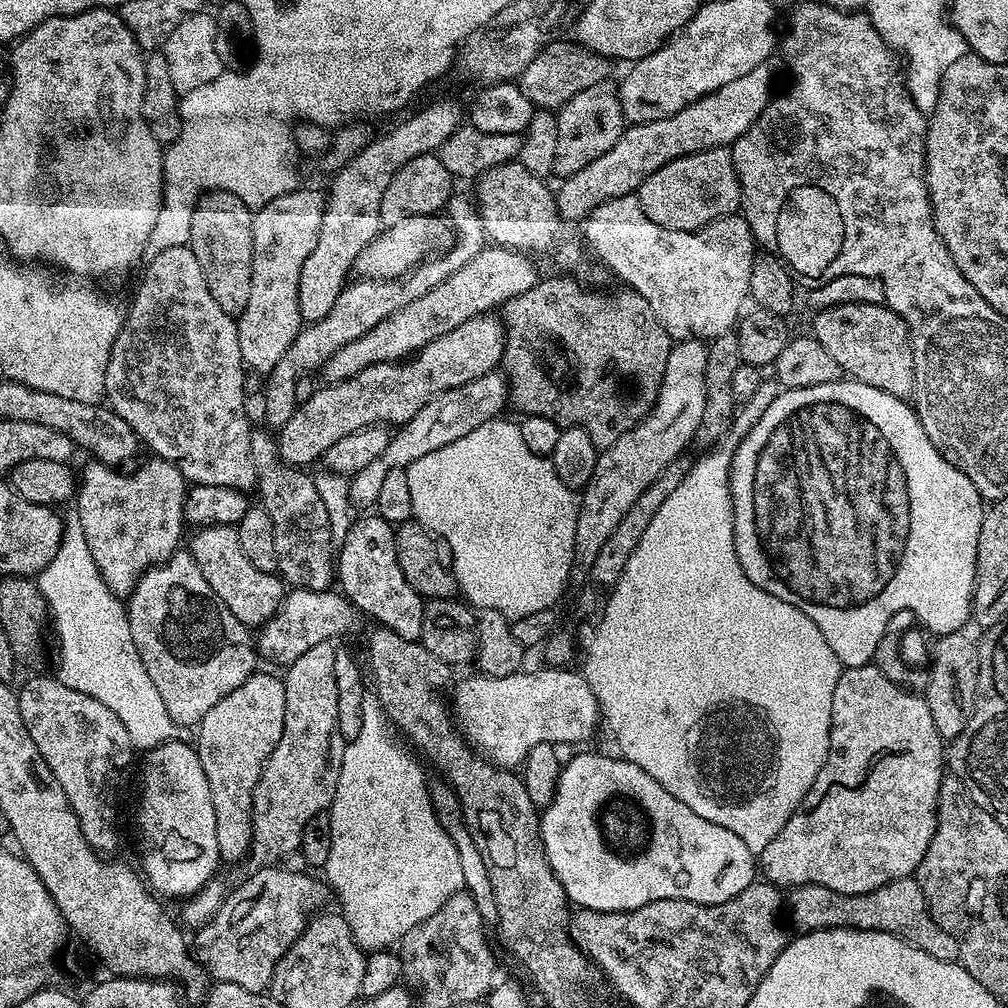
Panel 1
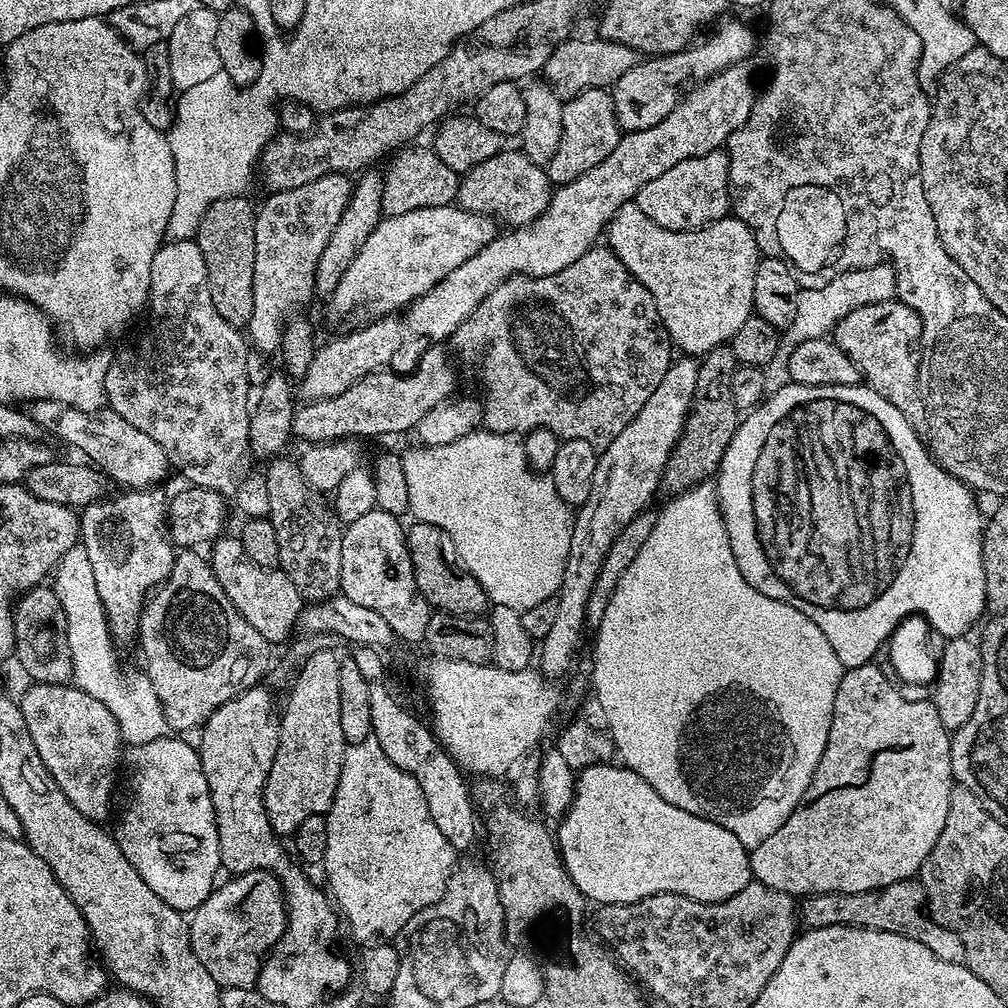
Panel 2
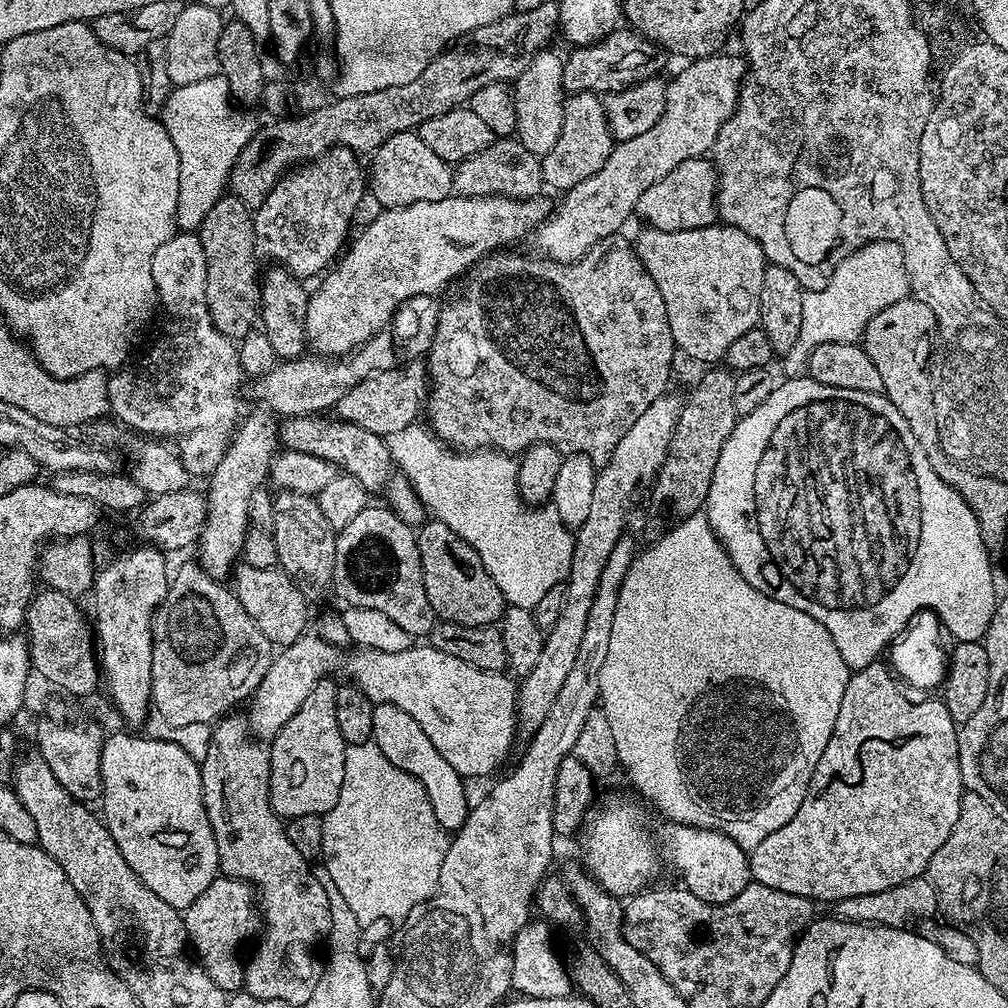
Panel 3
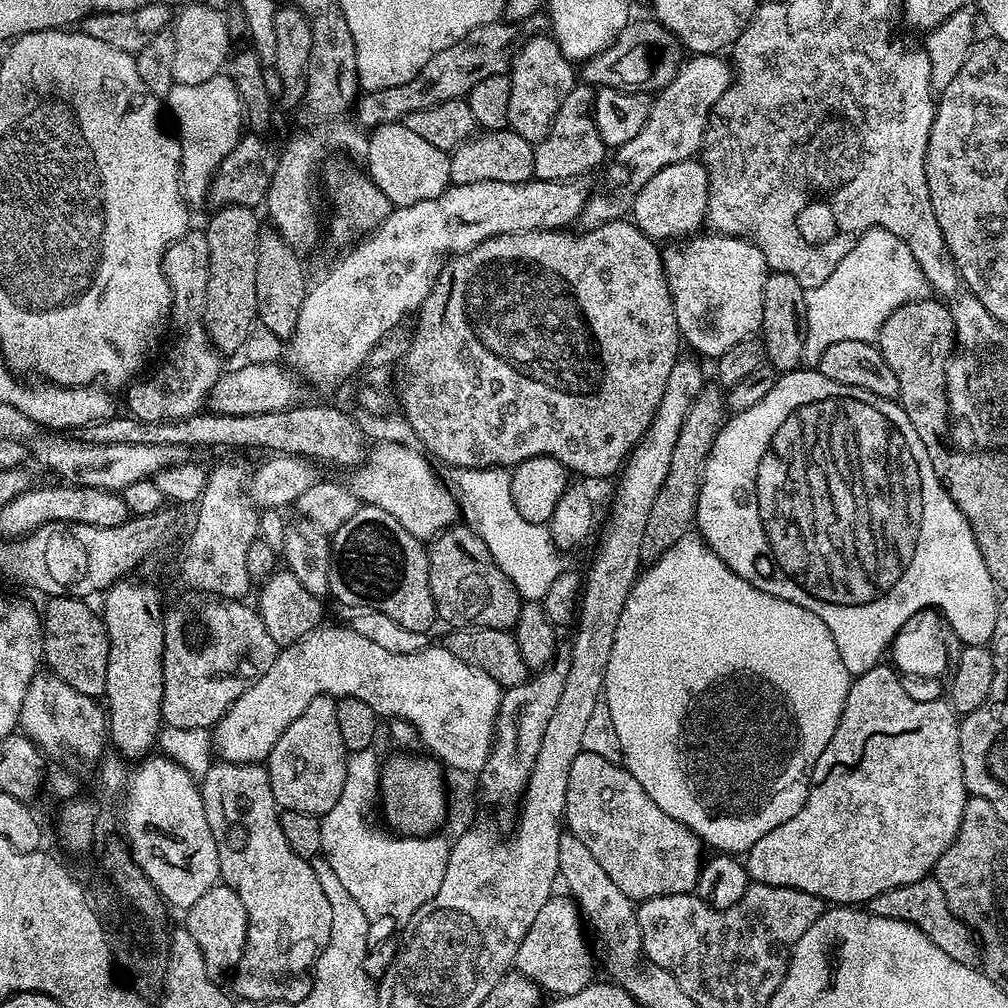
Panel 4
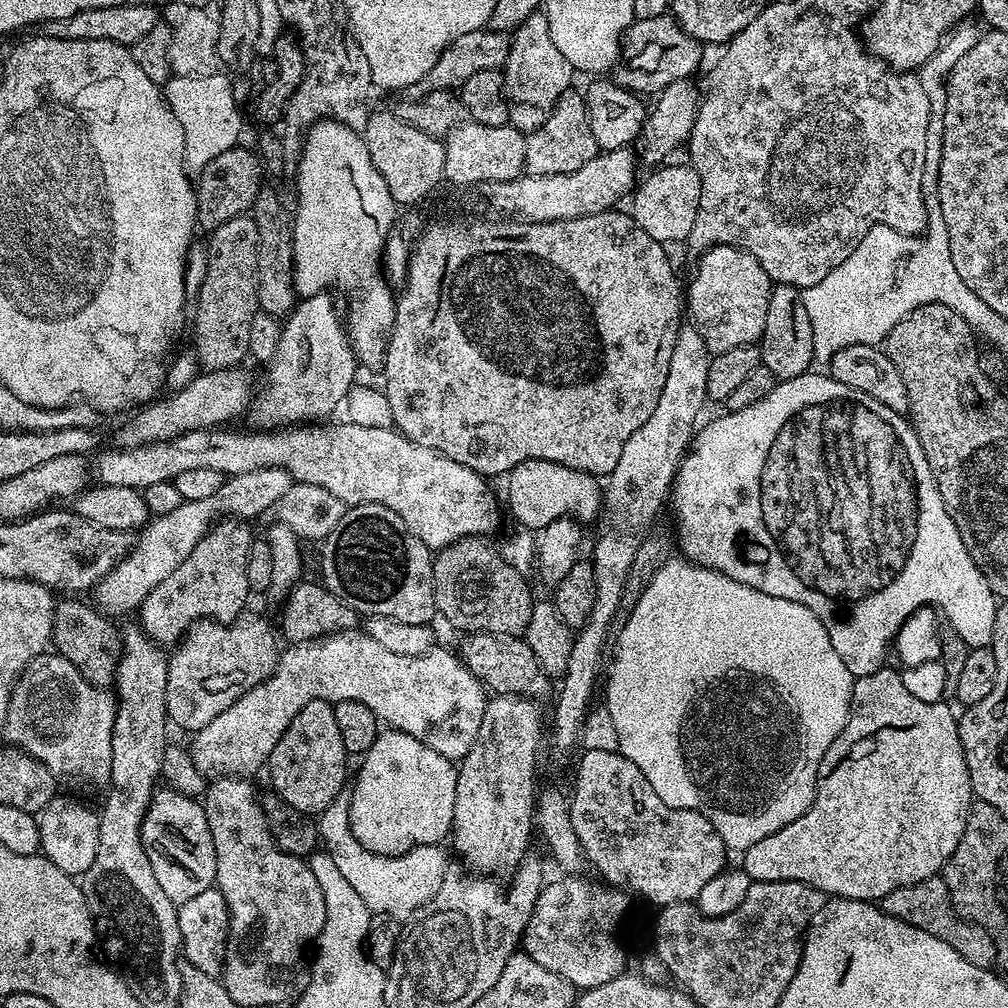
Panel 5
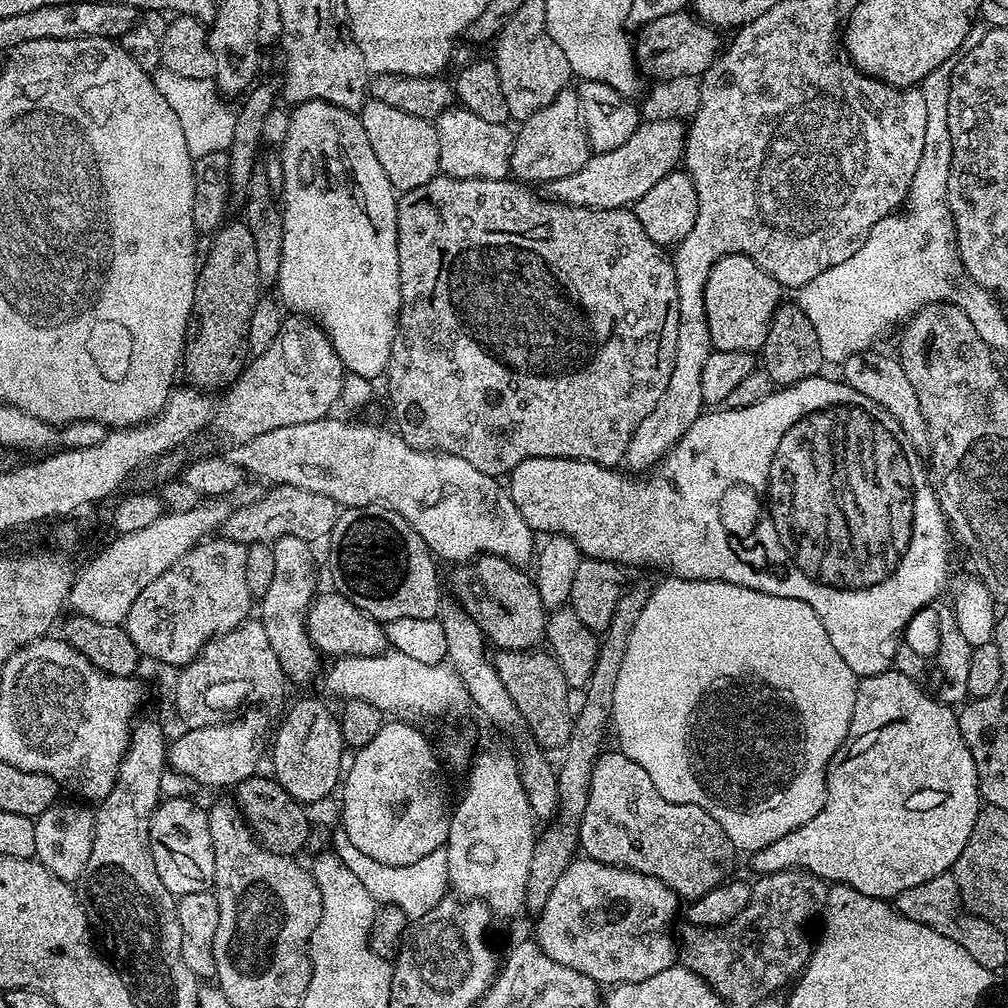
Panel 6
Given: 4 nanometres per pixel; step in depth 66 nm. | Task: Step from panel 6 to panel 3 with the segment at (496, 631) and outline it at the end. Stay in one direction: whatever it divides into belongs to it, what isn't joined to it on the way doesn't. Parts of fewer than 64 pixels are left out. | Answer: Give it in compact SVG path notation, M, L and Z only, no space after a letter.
M432 518L419 525L416 545L422 562L422 582L434 614L450 624L492 626L503 617L506 601L494 578L482 566L482 558L446 522Z

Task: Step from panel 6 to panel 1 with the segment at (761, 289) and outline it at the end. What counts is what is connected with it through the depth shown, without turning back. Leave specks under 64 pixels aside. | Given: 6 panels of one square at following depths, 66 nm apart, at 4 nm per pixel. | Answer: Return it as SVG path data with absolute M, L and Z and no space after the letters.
M633 194L605 200L586 217L582 227L586 244L588 239L587 247L592 247L597 258L604 260L605 266L618 279L625 280L628 283L625 285L631 291L642 294L642 298L650 302L650 310L658 314L658 322L662 322L673 341L699 338L711 342L718 334L726 334L735 329L746 308L744 300L746 304L749 299L750 270L758 254L758 245L743 215L723 216L696 232L666 230L658 226L658 222L650 222L650 218L646 218L640 200Z

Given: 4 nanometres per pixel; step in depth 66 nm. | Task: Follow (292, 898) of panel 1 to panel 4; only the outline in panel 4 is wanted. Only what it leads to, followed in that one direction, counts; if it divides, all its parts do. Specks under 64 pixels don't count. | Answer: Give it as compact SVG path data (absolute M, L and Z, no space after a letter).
M218 882L194 906L186 910L186 927L190 938L198 944L198 950L202 954L202 962L206 974L215 984L223 985L224 979L231 977L235 973L240 954L246 942L246 930L248 929L248 919L246 918L246 906L242 906L242 898L230 885Z

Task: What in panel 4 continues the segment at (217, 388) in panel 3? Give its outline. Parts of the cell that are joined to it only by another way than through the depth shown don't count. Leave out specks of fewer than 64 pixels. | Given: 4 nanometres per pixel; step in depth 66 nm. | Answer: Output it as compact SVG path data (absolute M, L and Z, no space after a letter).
M189 230L170 245L164 255L164 273L172 291L170 324L176 327L176 337L168 353L161 358L160 365L149 376L141 375L133 379L126 388L127 411L146 422L183 420L186 416L197 415L209 403L212 388L222 375L221 353L212 343L204 325L206 286L210 274L210 242L206 242L203 230Z

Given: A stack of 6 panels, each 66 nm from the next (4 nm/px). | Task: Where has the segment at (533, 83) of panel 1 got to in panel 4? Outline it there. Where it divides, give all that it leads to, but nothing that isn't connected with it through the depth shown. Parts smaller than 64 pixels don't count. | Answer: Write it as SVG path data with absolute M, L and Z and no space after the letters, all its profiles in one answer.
M655 18L647 19L633 19L620 31L618 38L610 47L583 61L583 83L596 90L616 88L620 92L642 92L645 94L655 94L667 86L680 70L682 45Z

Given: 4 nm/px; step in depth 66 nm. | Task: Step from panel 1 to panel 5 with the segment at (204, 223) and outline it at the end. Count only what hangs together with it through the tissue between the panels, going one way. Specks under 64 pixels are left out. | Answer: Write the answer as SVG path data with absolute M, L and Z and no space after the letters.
M241 214L222 222L207 237L208 265L206 278L202 278L200 293L194 298L196 304L196 325L192 332L196 335L194 355L199 367L204 372L218 372L227 368L237 367L240 360L249 355L250 324L259 309L258 294L256 293L256 271L258 270L258 228L252 221L251 215Z

